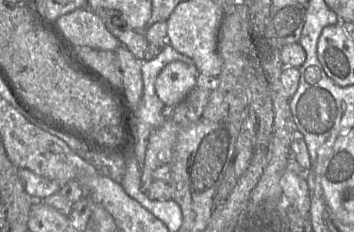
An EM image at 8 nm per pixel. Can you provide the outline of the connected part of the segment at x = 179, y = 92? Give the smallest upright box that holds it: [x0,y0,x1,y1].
[155,61,196,108]

